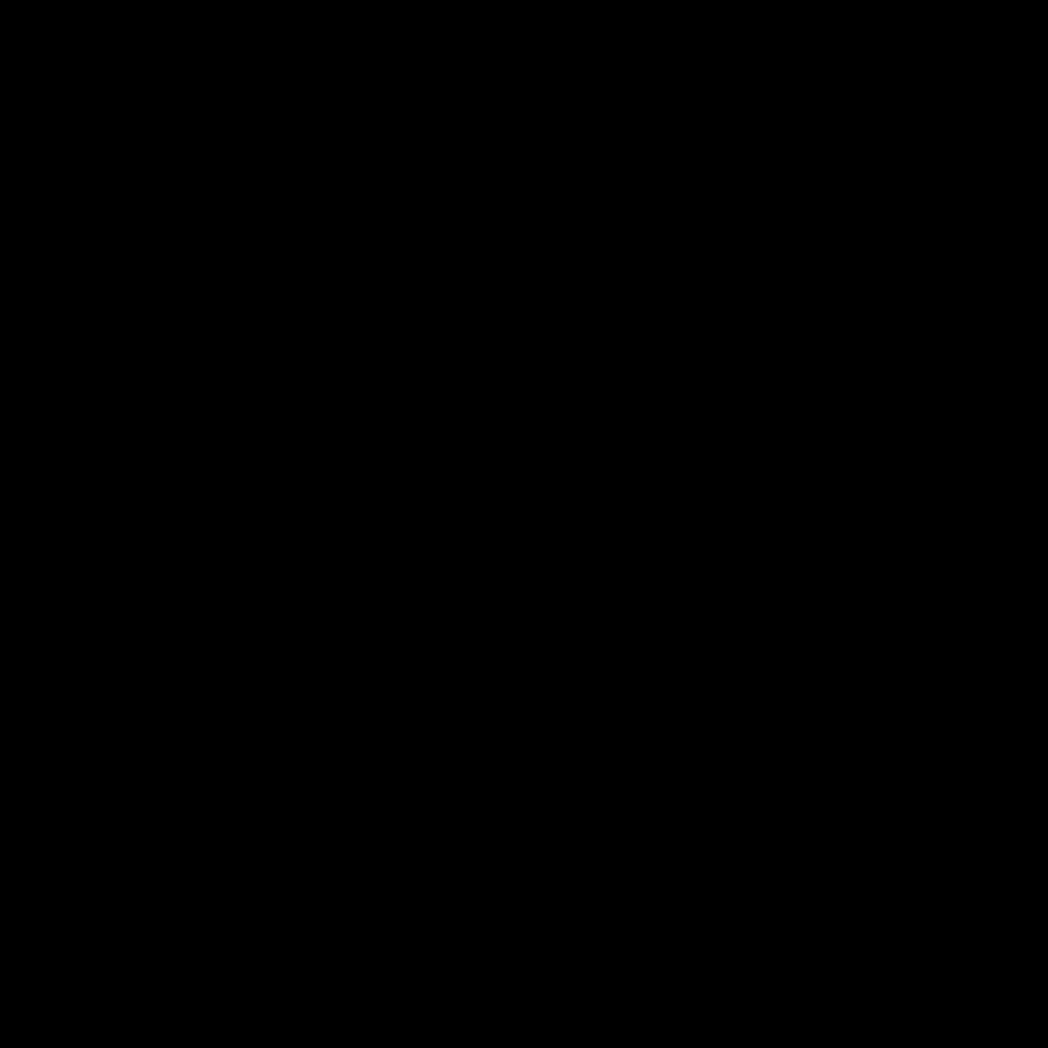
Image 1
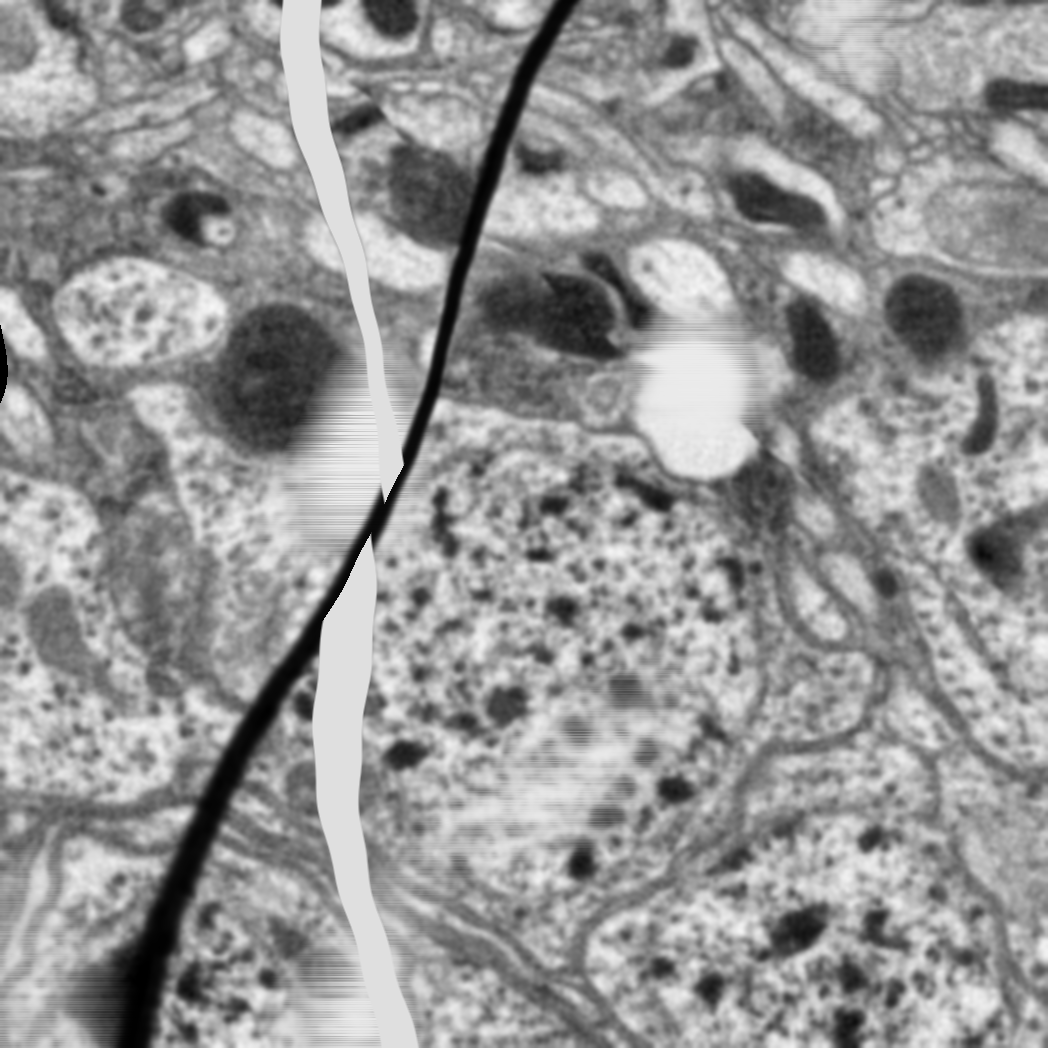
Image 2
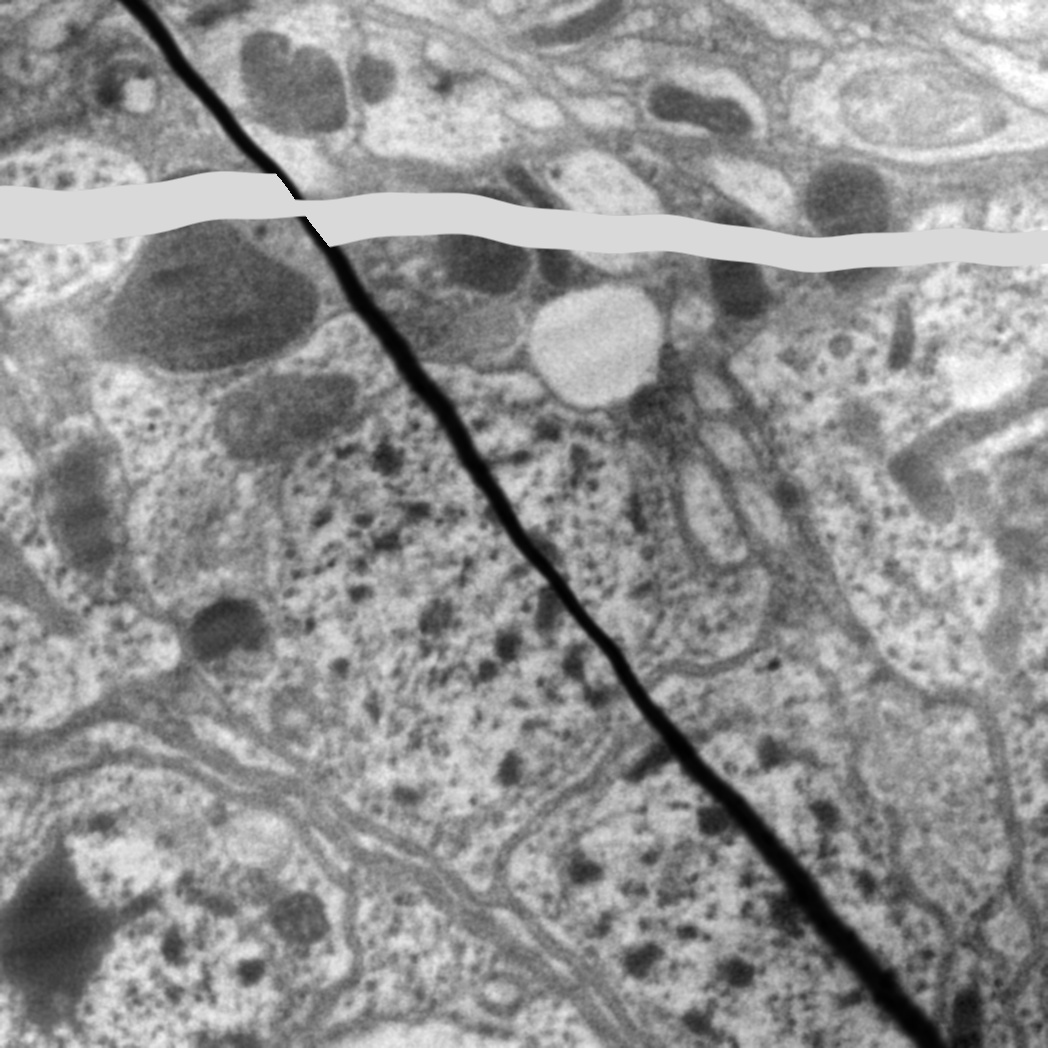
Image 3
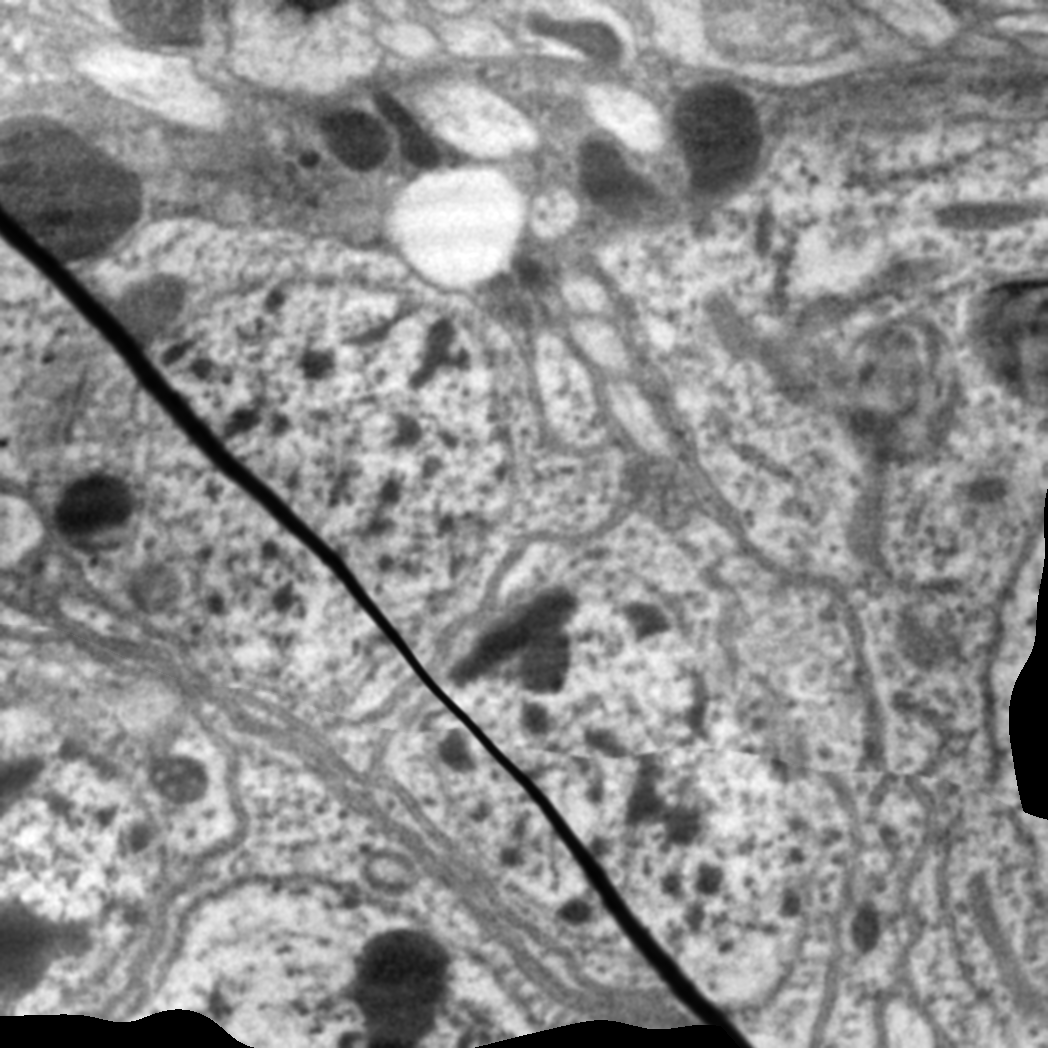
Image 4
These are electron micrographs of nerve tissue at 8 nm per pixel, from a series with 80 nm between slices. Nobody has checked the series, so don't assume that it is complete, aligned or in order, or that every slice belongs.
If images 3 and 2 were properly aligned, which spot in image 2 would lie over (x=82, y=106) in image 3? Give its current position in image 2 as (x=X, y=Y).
(x=158, y=235)

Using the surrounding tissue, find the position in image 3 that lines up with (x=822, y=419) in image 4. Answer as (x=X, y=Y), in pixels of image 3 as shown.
(x=962, y=540)

